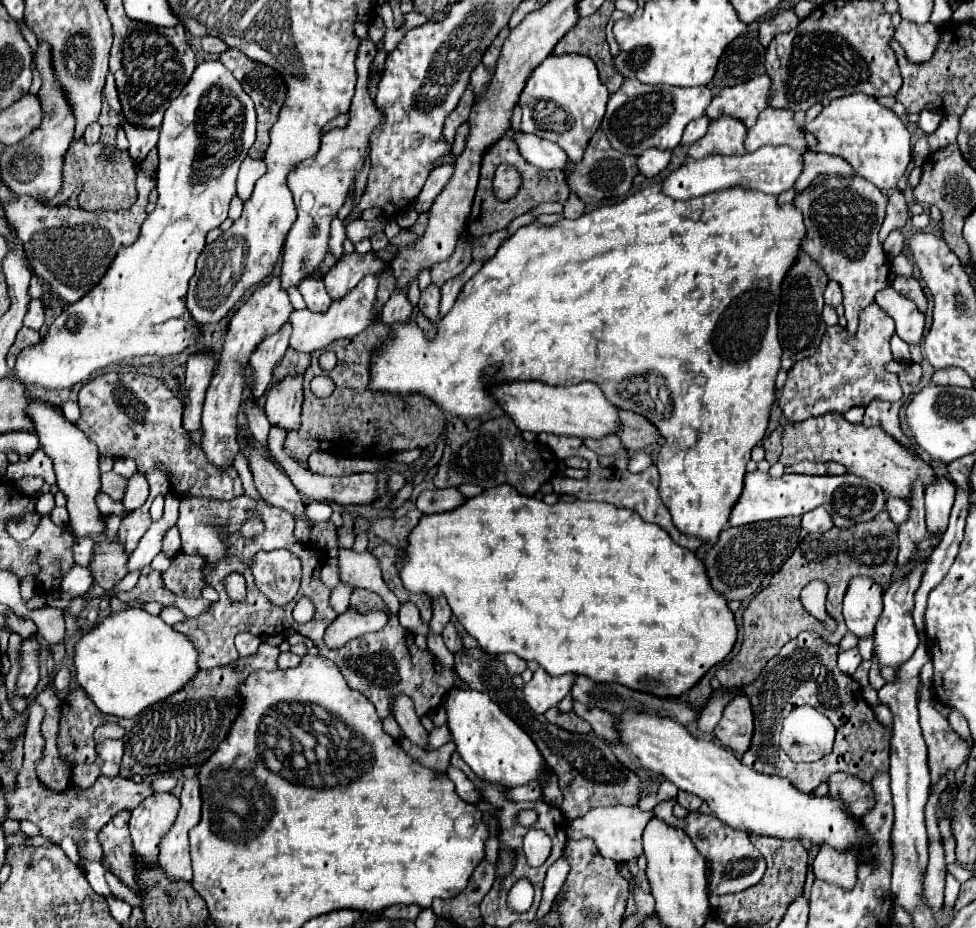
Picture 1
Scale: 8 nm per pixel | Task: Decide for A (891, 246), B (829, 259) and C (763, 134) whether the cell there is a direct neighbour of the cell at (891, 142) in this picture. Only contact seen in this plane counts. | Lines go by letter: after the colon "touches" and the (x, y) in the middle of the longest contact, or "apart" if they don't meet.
A: apart
B: touches (870, 182)
C: touches (805, 139)

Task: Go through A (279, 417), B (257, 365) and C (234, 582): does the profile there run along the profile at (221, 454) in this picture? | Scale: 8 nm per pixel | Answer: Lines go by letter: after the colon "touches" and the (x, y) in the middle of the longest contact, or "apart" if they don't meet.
A: apart
B: touches (263, 340)
C: apart

